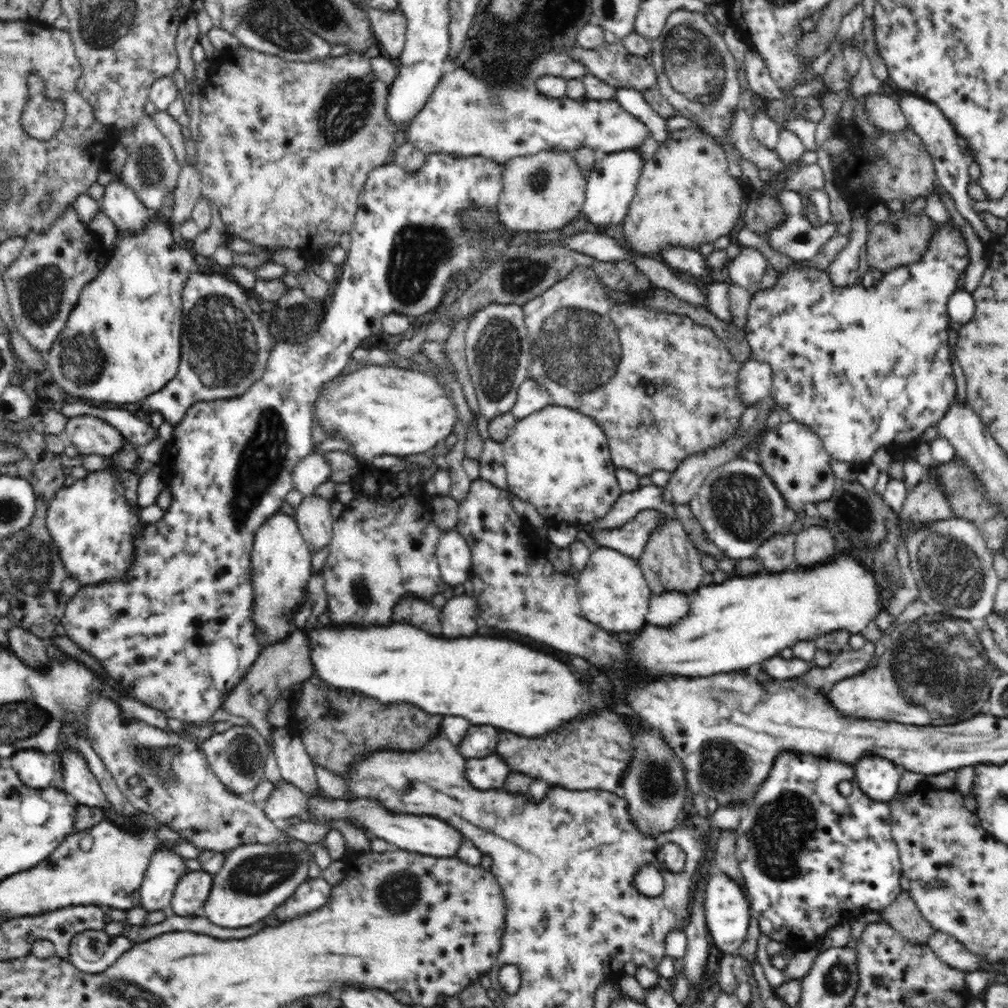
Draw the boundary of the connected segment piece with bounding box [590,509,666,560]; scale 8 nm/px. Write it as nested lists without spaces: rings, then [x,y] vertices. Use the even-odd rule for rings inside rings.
[[[656,509],[641,510],[622,528],[600,530],[600,532],[592,532],[590,536],[594,538],[598,546],[613,548],[637,560],[644,552],[646,540],[650,538],[652,530],[664,520],[666,517],[663,512]]]

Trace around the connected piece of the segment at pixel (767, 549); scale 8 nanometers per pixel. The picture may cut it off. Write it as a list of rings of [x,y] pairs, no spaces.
[[[787,532],[777,533],[763,542],[755,552],[755,557],[762,562],[759,574],[770,574],[770,572],[784,572],[797,568],[795,551],[796,534]]]

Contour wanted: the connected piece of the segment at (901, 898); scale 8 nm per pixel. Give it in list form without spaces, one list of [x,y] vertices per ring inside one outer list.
[[[902,891],[880,913],[886,923],[894,930],[903,933],[915,944],[926,944],[927,940],[934,934],[935,929],[921,916],[914,899],[907,891]]]

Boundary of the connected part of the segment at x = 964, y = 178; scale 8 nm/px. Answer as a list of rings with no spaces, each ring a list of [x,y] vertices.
[[[904,92],[899,100],[900,108],[907,118],[907,123],[910,128],[921,139],[925,150],[932,157],[932,162],[935,168],[937,183],[942,186],[943,190],[953,196],[955,200],[955,210],[958,211],[971,225],[976,233],[976,236],[982,242],[988,242],[992,238],[992,231],[986,227],[981,214],[978,214],[972,208],[972,198],[968,195],[968,184],[972,182],[968,175],[968,166],[972,164],[972,157],[968,157],[964,153],[965,149],[959,144],[959,135],[952,126],[952,123],[944,116],[944,113],[930,101],[916,94]]]

